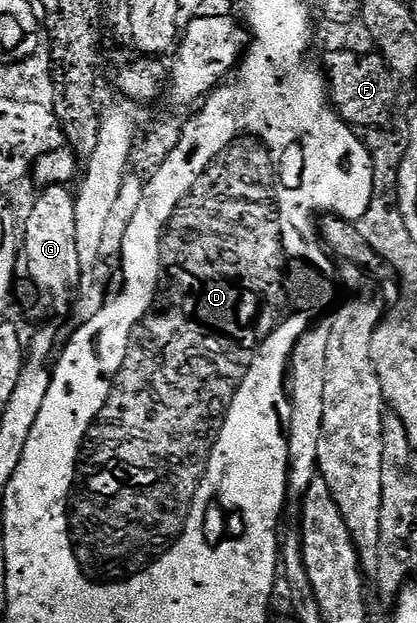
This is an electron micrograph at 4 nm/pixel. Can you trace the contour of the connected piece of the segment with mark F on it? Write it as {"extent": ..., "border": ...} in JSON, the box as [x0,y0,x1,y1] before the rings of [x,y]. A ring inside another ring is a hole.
{"extent":[325,48,396,128],"border":[[[334,48],[325,66],[325,76],[334,110],[346,123],[355,128],[370,128],[374,122],[386,118],[390,105],[396,100],[394,94],[395,75],[378,52],[354,55]]]}

